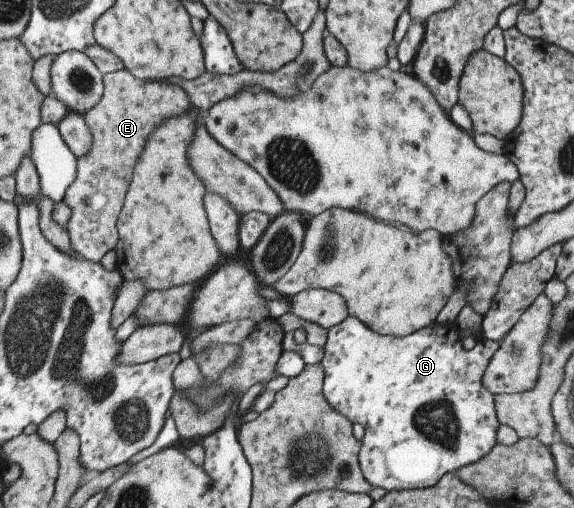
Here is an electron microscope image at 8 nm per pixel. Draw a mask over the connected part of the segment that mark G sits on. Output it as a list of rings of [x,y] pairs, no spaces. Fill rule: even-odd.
[[[348,315],[340,324],[328,329],[327,341],[323,346],[324,357],[320,360],[324,371],[323,395],[336,412],[345,416],[352,424],[364,426],[365,433],[361,438],[359,465],[364,478],[373,486],[385,488],[388,491],[406,489],[425,489],[434,486],[446,473],[454,473],[460,467],[478,462],[497,443],[499,423],[495,411],[495,396],[482,384],[482,375],[494,353],[498,350],[499,342],[480,337],[476,346],[465,349],[461,343],[462,334],[456,323],[432,323],[405,337],[393,337],[374,332],[358,318]]]

